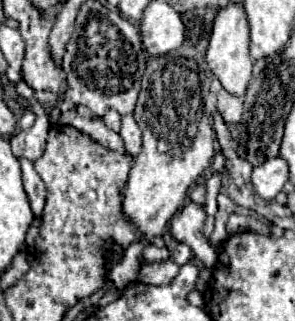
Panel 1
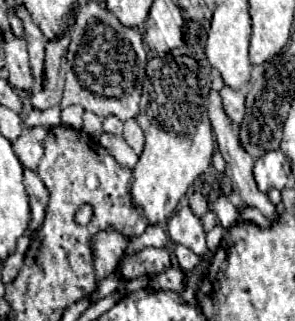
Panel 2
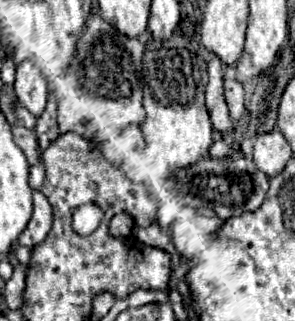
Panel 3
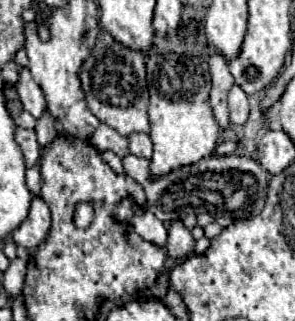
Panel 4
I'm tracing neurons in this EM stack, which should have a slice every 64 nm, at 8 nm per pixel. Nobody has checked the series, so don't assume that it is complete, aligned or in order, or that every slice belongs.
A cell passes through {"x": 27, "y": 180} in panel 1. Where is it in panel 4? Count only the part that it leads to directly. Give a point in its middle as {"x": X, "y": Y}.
{"x": 34, "y": 232}

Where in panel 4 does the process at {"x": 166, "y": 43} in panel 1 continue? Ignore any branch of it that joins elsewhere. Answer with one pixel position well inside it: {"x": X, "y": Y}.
{"x": 168, "y": 13}

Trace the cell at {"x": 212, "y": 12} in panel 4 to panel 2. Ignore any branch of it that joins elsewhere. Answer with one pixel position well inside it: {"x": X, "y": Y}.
{"x": 228, "y": 43}

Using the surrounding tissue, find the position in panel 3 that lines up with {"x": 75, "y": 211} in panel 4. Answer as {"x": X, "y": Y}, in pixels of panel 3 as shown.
{"x": 78, "y": 215}

